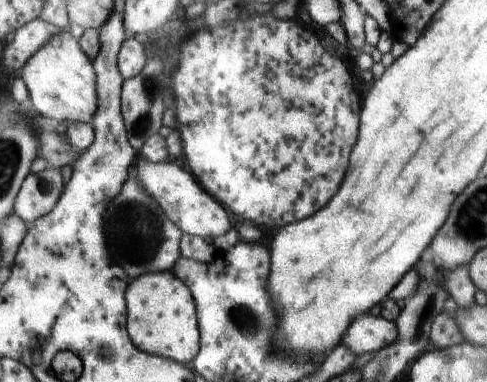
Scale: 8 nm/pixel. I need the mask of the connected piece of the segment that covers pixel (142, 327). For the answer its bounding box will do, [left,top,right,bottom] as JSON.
[126,272,198,364]

